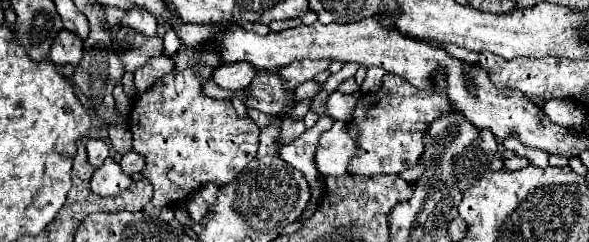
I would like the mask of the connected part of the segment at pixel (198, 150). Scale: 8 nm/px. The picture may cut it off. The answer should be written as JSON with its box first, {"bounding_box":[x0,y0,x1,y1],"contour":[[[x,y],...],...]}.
{"bounding_box":[128,46,260,218],"contour":[[[184,46],[178,54],[172,56],[172,60],[176,64],[176,72],[172,72],[172,76],[164,76],[164,80],[160,80],[160,84],[156,84],[152,92],[136,92],[134,106],[128,116],[128,126],[134,136],[134,152],[144,154],[146,158],[142,178],[146,178],[154,188],[154,196],[144,208],[144,212],[152,218],[158,218],[164,206],[186,202],[186,198],[190,198],[190,194],[206,182],[224,186],[234,180],[242,172],[242,168],[256,156],[260,136],[260,128],[256,126],[256,122],[252,122],[252,118],[240,118],[230,100],[216,100],[202,94],[202,84],[220,66],[212,48],[194,50]]]}

